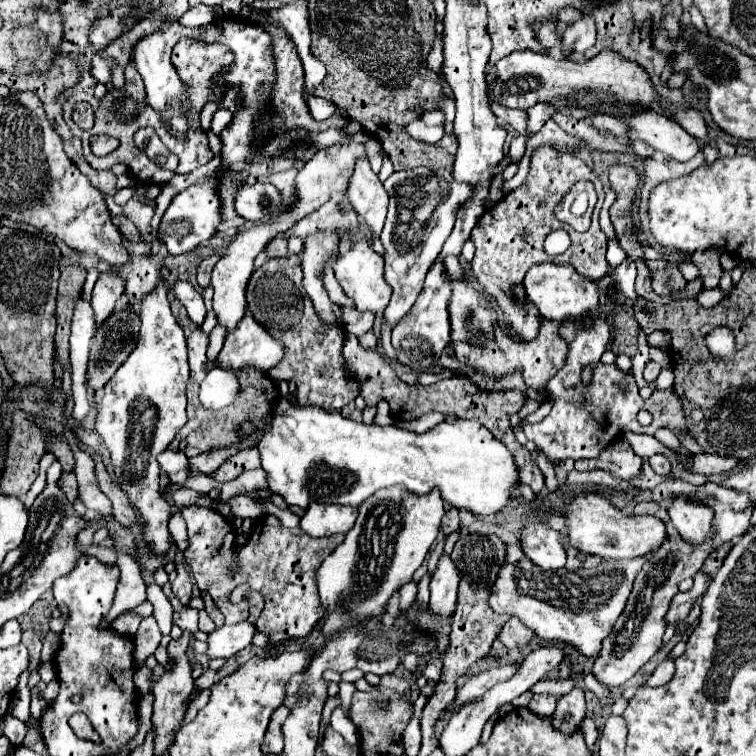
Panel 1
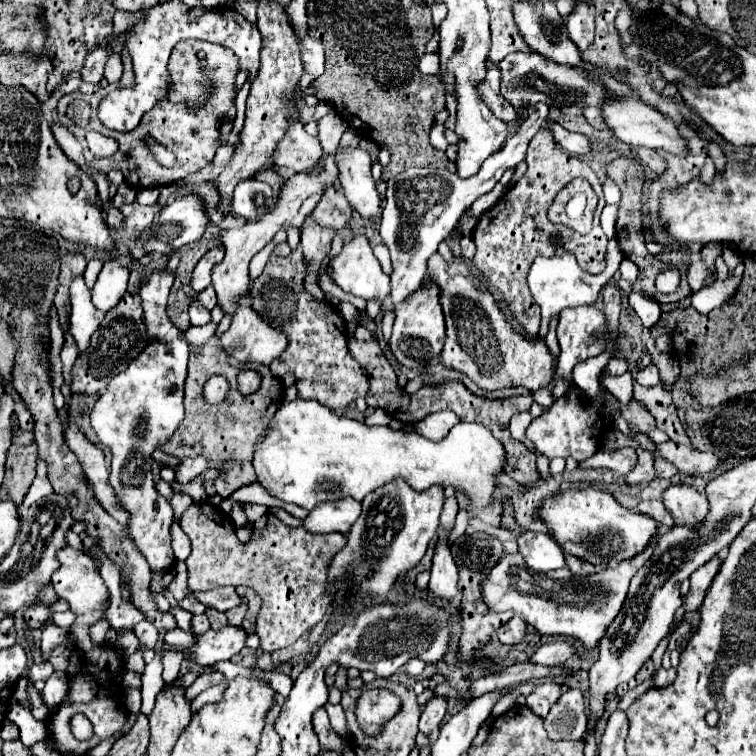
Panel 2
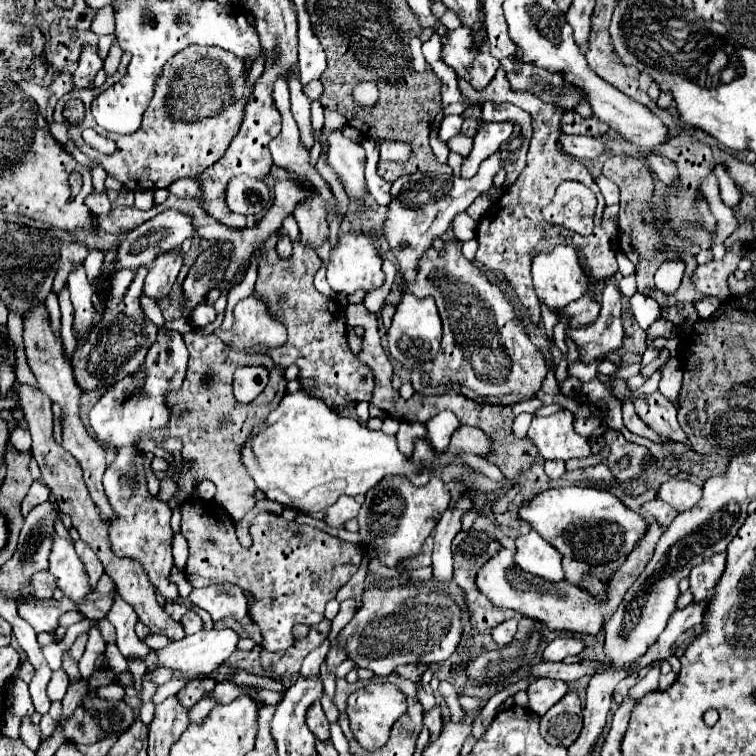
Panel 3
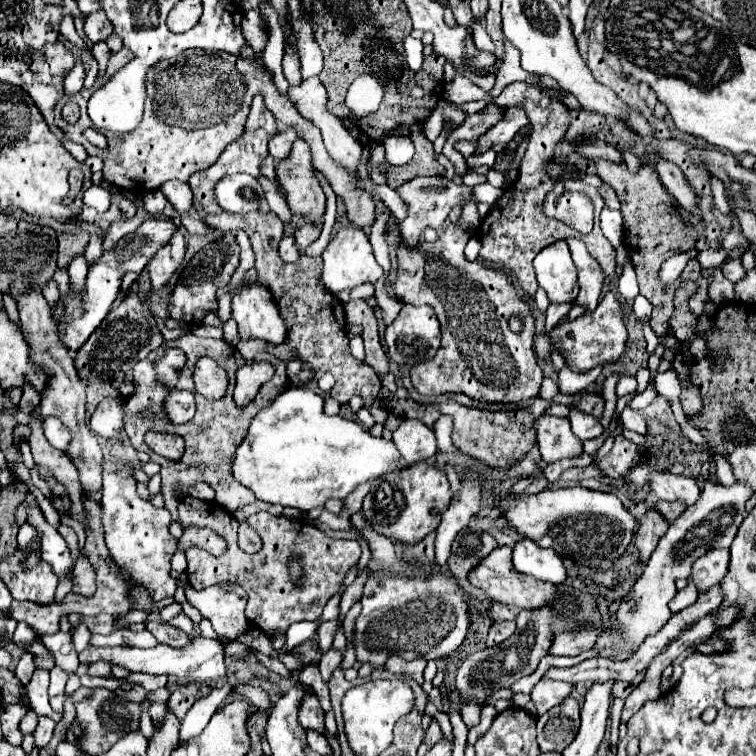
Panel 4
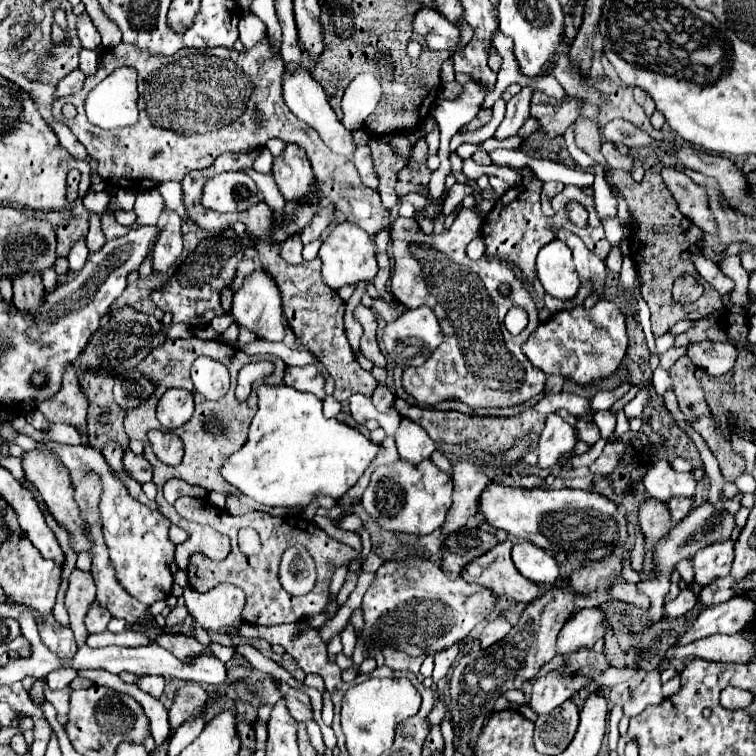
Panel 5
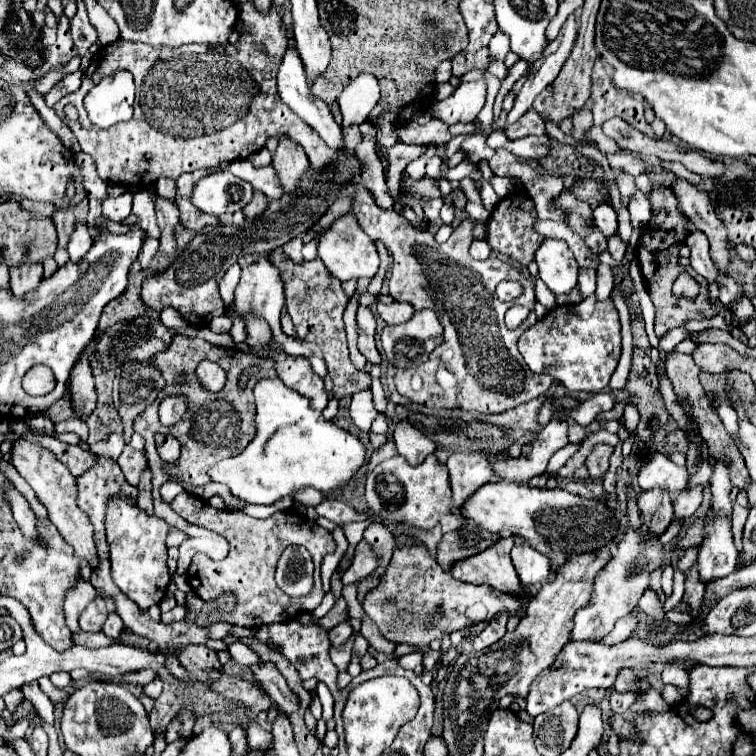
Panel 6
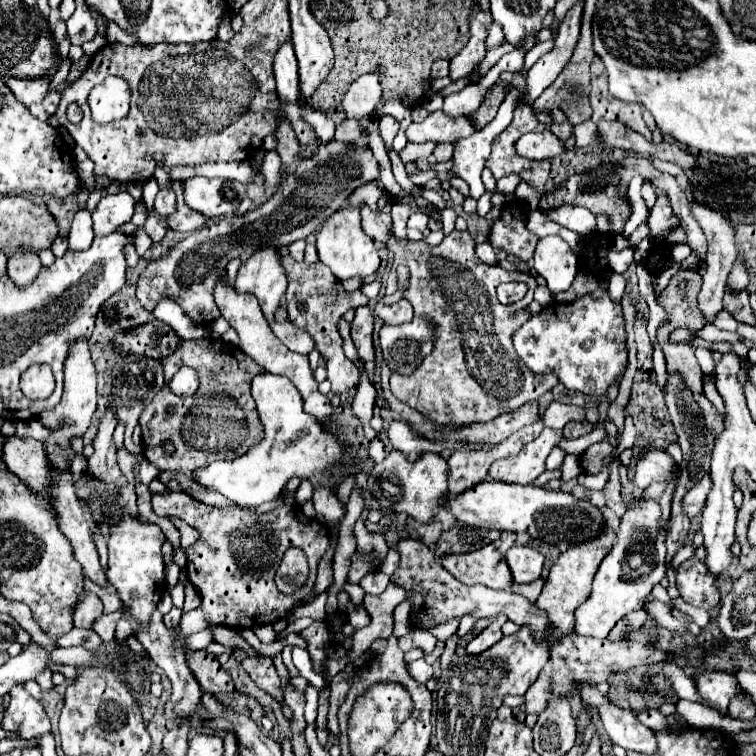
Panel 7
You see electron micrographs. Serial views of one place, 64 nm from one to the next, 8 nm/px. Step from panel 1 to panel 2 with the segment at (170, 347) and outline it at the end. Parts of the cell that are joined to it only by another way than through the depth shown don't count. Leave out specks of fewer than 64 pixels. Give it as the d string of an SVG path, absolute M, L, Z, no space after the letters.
M162 270L154 272L140 288L144 324L148 332L146 346L128 364L124 372L110 380L106 392L96 400L90 420L94 432L98 434L98 440L106 444L112 452L110 484L122 500L124 508L130 512L130 538L136 542L138 550L144 554L152 570L170 570L174 564L176 574L168 589L177 601L181 601L187 596L187 567L184 562L174 563L170 546L170 524L174 520L174 514L170 502L158 494L152 474L152 454L172 438L172 432L184 420L184 380L188 368L188 344L184 332L172 324L166 312L172 282L174 272Z

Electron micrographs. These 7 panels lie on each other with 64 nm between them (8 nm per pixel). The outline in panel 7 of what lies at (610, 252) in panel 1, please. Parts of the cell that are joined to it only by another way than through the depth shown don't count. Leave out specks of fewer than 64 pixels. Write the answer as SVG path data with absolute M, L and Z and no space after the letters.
M548 236L548 238L542 238L536 246L534 268L546 280L546 286L552 294L566 292L578 274L578 256L568 248L564 240L560 240L560 236Z

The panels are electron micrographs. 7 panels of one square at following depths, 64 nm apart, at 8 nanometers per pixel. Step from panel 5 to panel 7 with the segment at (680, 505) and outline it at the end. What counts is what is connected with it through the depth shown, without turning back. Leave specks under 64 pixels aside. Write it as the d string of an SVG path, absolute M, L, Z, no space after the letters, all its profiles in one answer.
M704 476L704 478L702 478L698 484L694 484L694 488L682 498L682 510L684 510L684 514L686 514L688 518L694 518L696 514L702 512L702 508L704 508L704 504L706 504L706 496L708 496L708 492L710 492L710 486L712 486L710 476Z

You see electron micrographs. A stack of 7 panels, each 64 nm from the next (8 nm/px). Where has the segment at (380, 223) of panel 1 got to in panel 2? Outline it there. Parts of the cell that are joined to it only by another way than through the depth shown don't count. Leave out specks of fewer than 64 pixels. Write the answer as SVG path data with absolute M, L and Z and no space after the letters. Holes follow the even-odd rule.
M356 148L340 152L336 162L340 164L340 182L350 206L364 218L380 218L384 210L384 198L370 174L370 156ZM376 245L374 246L374 254L376 254L376 258L380 260L384 272L390 275L392 273L392 265L388 248L384 245Z

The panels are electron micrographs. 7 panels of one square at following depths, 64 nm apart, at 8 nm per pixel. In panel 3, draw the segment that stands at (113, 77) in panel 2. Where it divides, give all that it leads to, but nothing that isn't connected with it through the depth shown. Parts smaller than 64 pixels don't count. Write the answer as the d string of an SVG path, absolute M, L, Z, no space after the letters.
M114 42L106 60L104 60L104 72L106 76L114 76L118 72L118 66L120 66L120 56L122 56L122 48Z

